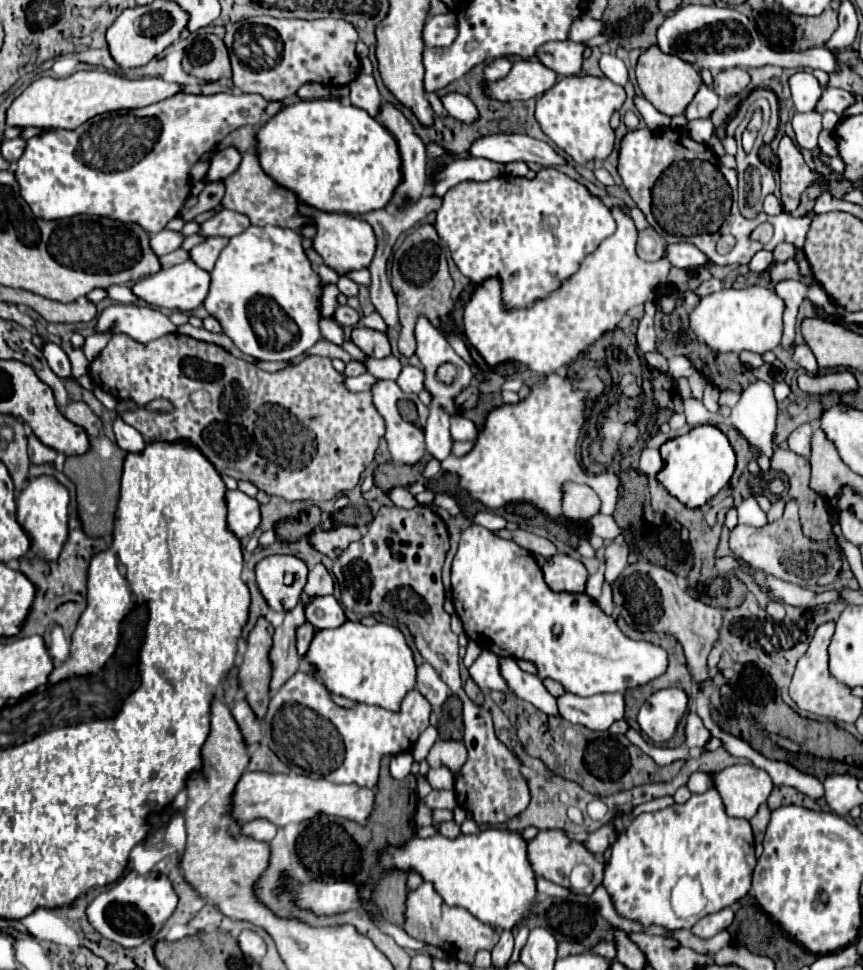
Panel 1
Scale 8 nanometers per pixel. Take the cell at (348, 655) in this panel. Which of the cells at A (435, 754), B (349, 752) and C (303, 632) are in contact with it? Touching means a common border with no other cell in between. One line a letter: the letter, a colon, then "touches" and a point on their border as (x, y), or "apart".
A: apart
B: touches (385, 707)
C: touches (309, 643)

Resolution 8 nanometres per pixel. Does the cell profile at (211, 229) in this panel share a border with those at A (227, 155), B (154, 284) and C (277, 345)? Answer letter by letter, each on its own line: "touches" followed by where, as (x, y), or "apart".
A: apart
B: apart
C: touches (239, 233)

